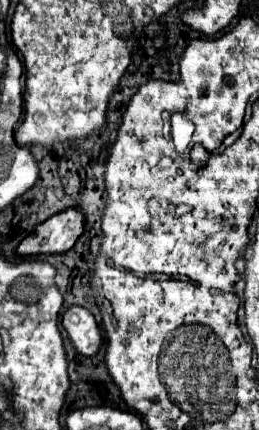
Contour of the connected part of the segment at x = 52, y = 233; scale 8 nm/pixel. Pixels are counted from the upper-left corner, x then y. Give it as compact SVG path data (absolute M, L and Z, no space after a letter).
M64 210L36 226L36 232L26 236L18 246L18 256L60 254L72 248L84 230L84 216L78 210Z

